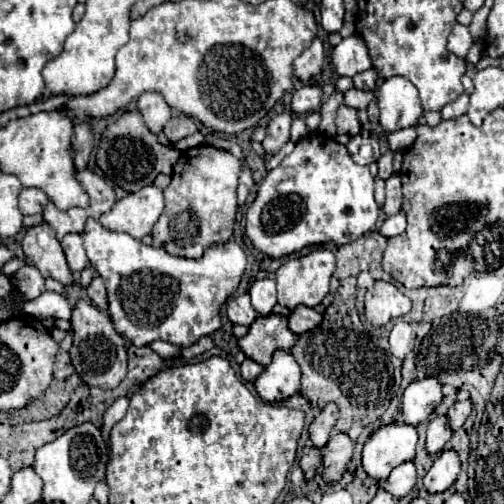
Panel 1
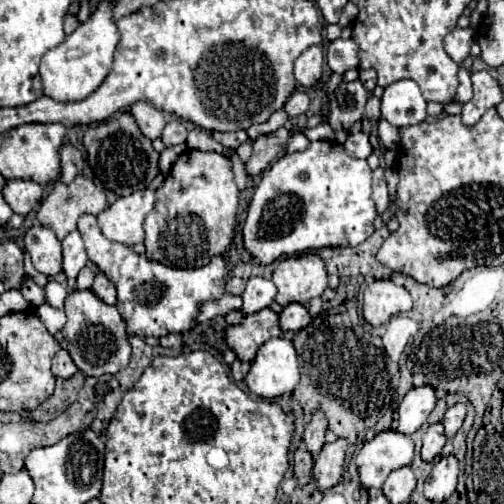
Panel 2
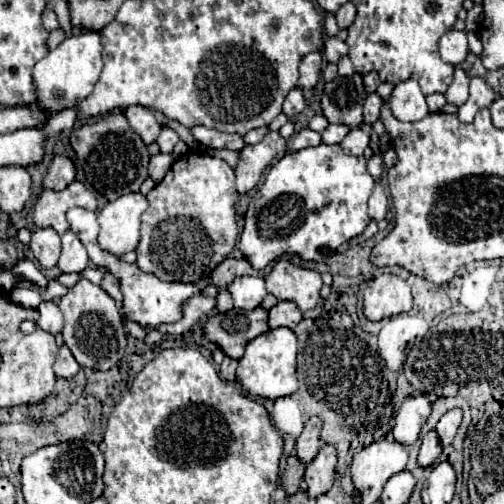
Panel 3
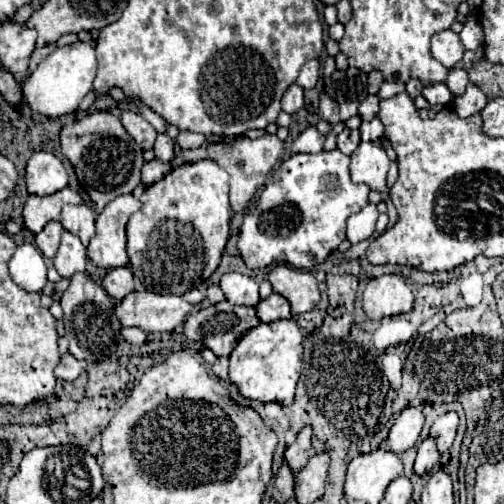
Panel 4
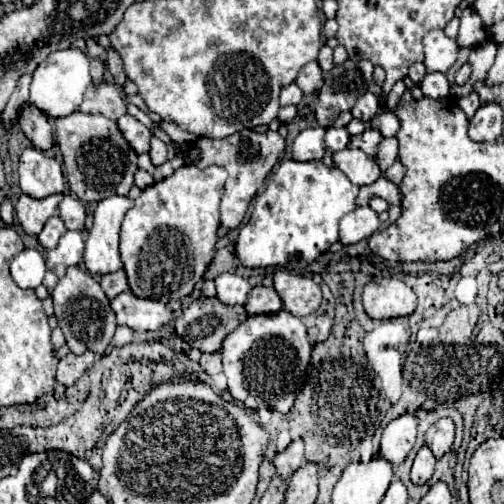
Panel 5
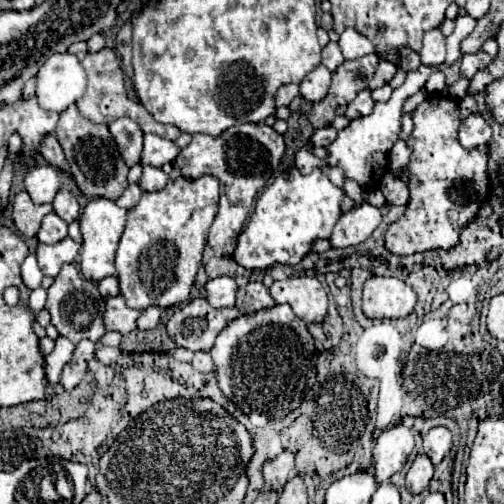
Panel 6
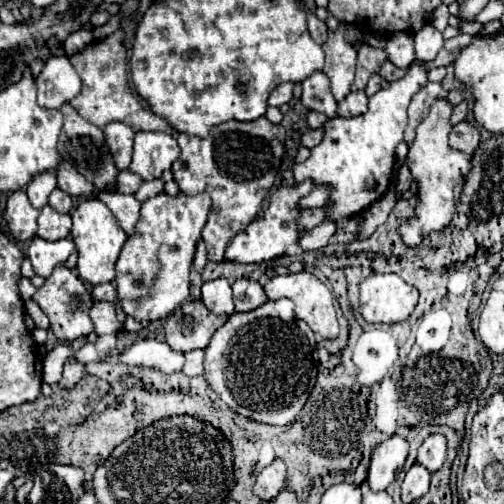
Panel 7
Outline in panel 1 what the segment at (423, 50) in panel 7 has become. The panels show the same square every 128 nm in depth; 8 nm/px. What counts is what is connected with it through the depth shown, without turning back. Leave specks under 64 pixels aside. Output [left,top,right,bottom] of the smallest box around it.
[448,24,472,58]

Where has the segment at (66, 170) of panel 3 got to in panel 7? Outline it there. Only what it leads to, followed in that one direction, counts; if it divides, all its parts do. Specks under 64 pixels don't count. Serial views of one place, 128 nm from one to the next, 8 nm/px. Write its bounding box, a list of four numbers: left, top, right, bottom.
[26,172,56,208]

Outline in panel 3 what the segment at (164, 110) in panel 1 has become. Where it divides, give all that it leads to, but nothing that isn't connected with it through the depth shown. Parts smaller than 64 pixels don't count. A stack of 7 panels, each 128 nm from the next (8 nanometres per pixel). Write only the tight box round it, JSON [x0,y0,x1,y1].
[124,106,162,144]

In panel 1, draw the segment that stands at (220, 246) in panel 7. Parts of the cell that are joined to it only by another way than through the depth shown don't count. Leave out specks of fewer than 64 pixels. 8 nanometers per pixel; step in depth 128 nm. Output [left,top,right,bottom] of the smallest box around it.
[262,112,292,160]

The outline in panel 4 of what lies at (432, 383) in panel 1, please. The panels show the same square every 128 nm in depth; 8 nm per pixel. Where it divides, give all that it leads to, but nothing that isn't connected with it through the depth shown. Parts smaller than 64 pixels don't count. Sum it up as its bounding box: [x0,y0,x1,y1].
[388,406,424,454]

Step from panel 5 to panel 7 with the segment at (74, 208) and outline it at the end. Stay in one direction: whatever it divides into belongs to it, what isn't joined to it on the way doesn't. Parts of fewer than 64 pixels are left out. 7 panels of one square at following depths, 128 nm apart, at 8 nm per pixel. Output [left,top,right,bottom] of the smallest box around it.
[48,188,72,214]

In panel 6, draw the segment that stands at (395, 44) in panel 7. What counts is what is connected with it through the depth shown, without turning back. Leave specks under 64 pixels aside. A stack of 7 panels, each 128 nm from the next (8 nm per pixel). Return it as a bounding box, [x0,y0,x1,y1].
[338,28,420,72]

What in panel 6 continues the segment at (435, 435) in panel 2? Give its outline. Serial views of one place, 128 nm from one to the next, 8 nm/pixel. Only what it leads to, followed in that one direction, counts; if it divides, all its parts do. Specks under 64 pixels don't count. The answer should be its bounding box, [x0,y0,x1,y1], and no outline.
[406,454,434,494]

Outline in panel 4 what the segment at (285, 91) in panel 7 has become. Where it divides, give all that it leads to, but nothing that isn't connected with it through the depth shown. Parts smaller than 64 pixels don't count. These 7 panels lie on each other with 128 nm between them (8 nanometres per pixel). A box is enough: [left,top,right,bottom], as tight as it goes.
[282,84,304,114]

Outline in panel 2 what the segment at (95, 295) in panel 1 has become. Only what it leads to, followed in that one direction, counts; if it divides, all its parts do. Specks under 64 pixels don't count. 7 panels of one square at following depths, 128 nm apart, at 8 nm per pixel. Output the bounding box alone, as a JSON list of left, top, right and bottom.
[92,274,116,304]

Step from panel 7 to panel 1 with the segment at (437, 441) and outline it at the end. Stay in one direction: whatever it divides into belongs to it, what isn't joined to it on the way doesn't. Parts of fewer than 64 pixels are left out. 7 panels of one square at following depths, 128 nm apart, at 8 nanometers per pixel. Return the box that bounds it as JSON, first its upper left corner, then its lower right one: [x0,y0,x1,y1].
[446,400,472,430]

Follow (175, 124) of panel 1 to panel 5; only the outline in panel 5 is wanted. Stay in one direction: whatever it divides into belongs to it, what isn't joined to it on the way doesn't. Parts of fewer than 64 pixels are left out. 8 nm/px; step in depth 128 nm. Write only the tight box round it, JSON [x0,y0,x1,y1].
[150,136,168,164]

